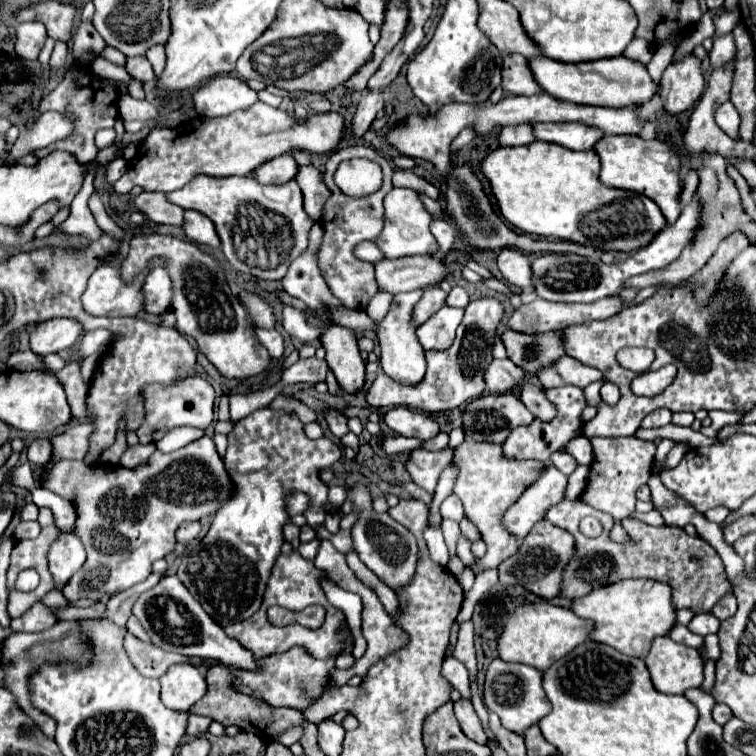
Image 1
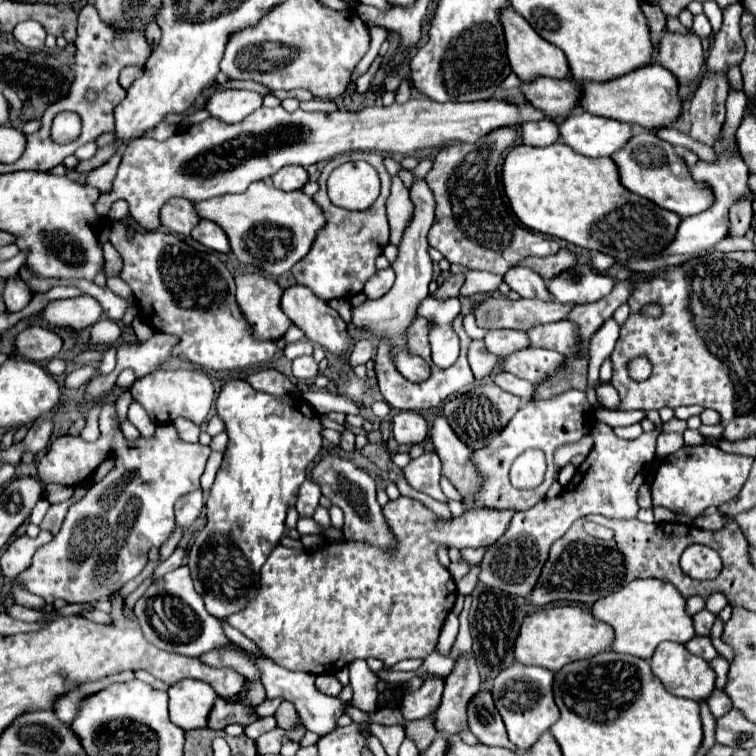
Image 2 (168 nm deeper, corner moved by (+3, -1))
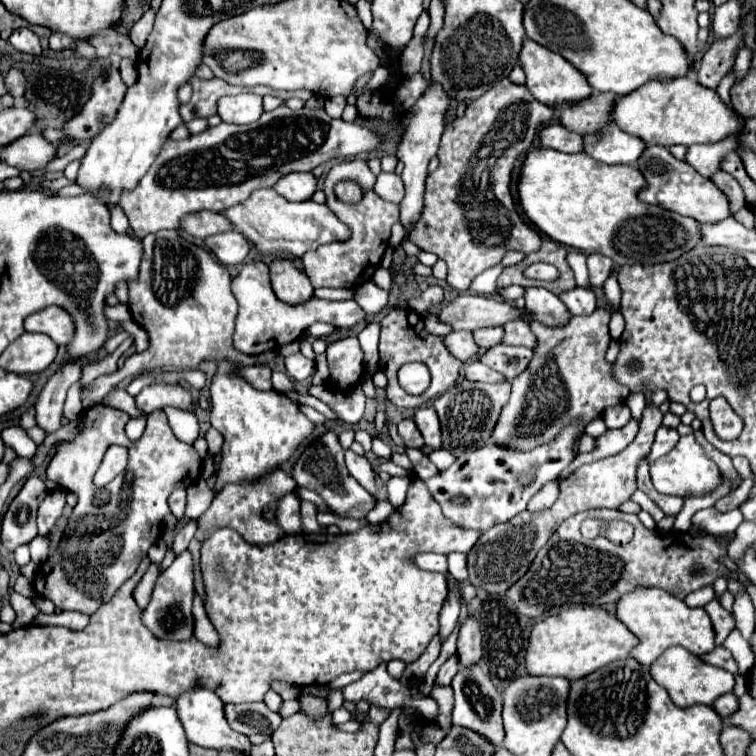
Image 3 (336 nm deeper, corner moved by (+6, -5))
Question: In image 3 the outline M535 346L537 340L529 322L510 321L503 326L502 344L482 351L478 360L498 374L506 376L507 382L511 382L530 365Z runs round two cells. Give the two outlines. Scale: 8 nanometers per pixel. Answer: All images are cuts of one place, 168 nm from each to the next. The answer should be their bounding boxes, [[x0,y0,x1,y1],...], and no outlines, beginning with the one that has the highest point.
[[502,320,537,350],[478,344,533,382]]

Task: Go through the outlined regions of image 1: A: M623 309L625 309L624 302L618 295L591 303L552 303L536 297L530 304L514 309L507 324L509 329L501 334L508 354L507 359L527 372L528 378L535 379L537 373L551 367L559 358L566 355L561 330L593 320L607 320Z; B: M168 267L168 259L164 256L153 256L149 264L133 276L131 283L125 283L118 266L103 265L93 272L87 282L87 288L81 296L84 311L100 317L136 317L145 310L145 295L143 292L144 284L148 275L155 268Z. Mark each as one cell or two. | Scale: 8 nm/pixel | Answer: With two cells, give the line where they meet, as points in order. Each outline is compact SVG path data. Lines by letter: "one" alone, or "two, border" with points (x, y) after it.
A: two, border (509, 329), (528, 333), (551, 330), (560, 331)
B: one

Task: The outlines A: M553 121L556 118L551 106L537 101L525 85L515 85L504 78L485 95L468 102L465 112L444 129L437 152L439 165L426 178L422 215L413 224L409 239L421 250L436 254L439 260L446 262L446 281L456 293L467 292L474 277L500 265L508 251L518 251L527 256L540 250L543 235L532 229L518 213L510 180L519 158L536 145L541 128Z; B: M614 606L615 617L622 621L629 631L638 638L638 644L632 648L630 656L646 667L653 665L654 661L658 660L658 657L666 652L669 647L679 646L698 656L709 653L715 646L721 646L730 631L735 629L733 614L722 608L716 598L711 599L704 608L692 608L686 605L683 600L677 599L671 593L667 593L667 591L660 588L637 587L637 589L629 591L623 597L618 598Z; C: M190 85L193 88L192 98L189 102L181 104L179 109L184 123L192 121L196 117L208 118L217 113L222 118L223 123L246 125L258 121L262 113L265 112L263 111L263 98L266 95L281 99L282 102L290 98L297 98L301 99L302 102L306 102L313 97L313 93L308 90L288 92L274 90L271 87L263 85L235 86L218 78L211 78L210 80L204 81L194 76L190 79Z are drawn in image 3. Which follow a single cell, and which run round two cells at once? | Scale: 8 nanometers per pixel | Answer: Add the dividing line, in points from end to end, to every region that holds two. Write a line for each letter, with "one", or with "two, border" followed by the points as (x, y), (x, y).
A: one
B: two, border (704, 608), (703, 610), (709, 616), (711, 622), (715, 645)
C: two, border (263, 97), (260, 94), (252, 93), (223, 95), (216, 102), (217, 112)

